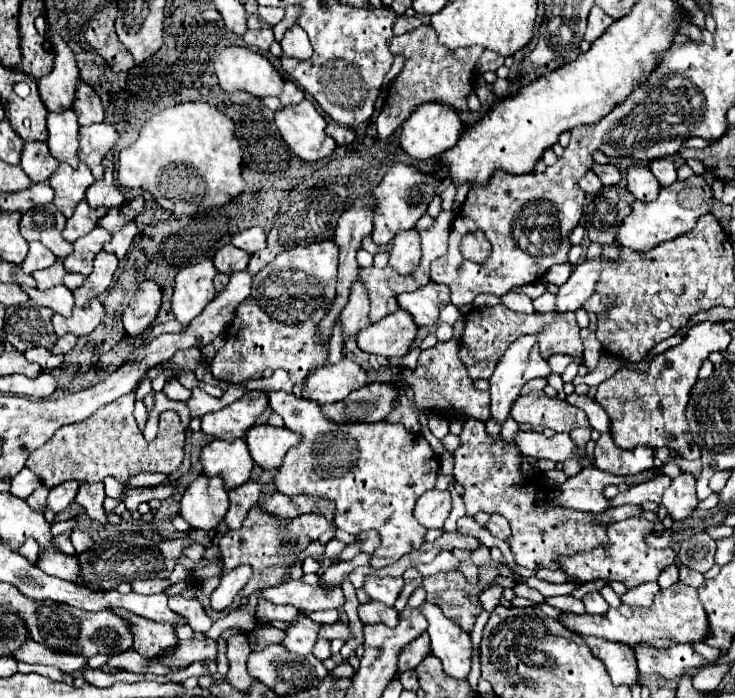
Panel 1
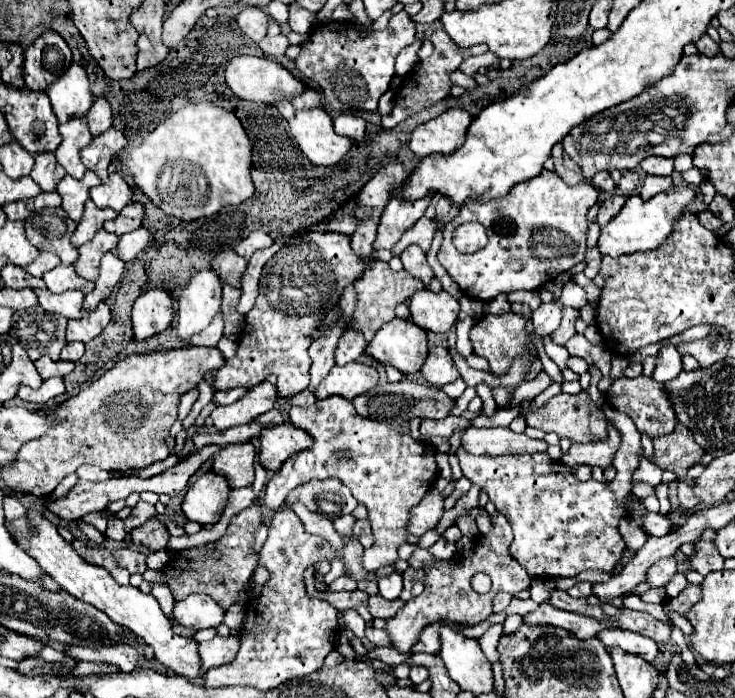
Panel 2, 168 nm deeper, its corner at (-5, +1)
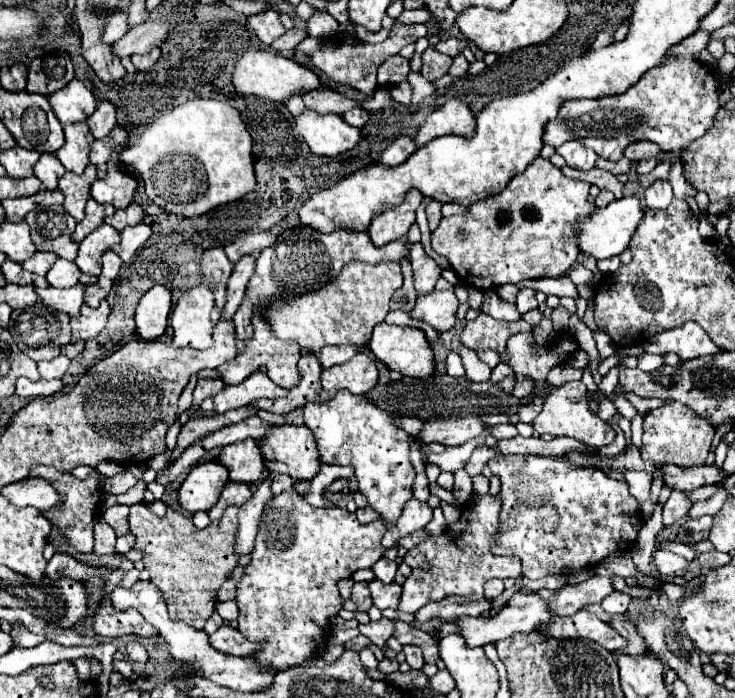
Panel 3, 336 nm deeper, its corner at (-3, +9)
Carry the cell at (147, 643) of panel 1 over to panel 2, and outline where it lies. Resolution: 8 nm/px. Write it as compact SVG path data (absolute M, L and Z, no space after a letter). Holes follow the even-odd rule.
M31 510L31 524L35 524L39 528L37 536L27 536L27 524L29 520L23 520L23 524L19 524L19 532L15 534L15 542L21 544L21 548L33 556L39 566L51 576L55 578L55 582L67 590L69 594L73 594L75 598L95 606L101 612L107 612L107 616L111 616L111 620L127 630L131 630L133 634L137 634L139 638L143 638L155 652L155 658L169 670L173 670L175 674L181 674L185 678L205 678L205 672L201 670L201 658L197 652L197 642L177 636L171 630L171 624L167 620L167 616L163 614L159 602L155 600L153 594L143 594L139 588L133 586L121 586L117 584L111 574L105 568L99 566L91 566L85 560L79 560L79 554L71 548L71 544L67 544L57 528L45 520L37 510Z

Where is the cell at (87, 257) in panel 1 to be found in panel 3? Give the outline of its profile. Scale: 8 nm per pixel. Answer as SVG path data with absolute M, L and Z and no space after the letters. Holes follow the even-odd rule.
M101 224L93 234L89 234L81 246L79 246L79 254L75 258L75 264L79 266L79 270L83 274L89 274L89 276L99 276L101 272L101 254L105 250L109 250L113 244L117 244L121 238L119 238L119 232L109 226L109 224Z

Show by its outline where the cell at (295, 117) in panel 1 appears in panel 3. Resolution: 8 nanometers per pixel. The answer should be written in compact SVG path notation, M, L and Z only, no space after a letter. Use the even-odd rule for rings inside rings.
M305 110L295 118L295 124L303 140L309 144L311 152L317 156L337 156L351 150L361 140L361 132L349 126L337 114L319 114Z

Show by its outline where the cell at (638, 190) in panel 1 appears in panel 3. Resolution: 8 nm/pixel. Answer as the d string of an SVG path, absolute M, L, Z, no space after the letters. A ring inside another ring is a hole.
M655 180L649 188L645 188L647 208L667 208L673 200L673 190L667 180Z

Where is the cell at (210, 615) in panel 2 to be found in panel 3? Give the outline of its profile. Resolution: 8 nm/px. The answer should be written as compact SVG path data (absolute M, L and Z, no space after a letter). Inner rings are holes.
M231 600L231 602L217 602L217 606L215 606L215 612L217 612L217 614L219 614L219 616L225 620L225 622L237 620L237 616L239 616L235 600Z

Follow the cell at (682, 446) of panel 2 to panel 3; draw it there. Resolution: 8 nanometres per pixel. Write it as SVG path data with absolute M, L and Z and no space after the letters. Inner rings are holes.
M677 402L663 404L661 408L645 414L643 430L640 454L644 460L675 464L683 468L703 466L715 436L715 428L707 420L699 418L691 408L685 408Z

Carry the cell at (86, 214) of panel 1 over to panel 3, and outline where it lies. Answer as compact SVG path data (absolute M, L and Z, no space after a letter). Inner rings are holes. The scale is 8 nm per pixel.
M89 198L87 200L87 210L85 210L85 218L81 222L77 222L77 230L73 232L73 240L81 242L85 236L89 236L107 216L111 216L115 212L115 208L111 204L99 204L97 200Z

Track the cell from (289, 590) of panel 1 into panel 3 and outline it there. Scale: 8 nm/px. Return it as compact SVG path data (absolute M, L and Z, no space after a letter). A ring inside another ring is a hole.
M353 584L353 588L351 588L351 600L355 602L357 610L363 610L363 612L367 612L373 606L369 588L365 584Z

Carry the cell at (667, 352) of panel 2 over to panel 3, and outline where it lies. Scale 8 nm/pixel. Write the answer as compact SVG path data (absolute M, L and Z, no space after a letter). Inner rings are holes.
M641 354L639 356L639 368L643 372L653 372L653 370L657 370L661 366L665 366L665 354L661 354L661 356L657 356L657 354Z

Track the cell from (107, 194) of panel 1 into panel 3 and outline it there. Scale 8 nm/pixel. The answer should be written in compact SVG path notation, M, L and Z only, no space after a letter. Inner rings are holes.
M113 162L107 164L107 176L103 180L95 180L91 184L91 196L105 204L113 204L115 208L127 208L137 190L137 180L127 172L119 170Z

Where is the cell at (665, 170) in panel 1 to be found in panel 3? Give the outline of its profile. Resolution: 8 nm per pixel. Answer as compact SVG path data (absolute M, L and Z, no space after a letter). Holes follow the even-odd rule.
M635 142L625 150L625 156L631 162L639 162L643 158L655 158L661 154L661 148L657 148L657 144L653 142Z

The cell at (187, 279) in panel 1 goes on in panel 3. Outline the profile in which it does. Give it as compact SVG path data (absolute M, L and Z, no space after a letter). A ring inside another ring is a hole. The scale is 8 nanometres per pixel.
M199 284L187 290L179 300L171 316L175 330L173 346L191 346L205 350L211 346L211 310L215 308L215 296L207 284Z

